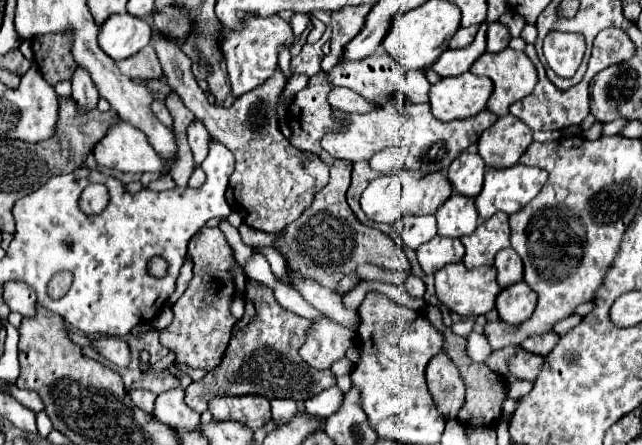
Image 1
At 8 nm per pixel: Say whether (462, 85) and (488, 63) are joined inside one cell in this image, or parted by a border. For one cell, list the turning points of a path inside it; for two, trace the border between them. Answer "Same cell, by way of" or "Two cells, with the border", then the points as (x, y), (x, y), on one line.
Two cells, with the border (470, 71), (476, 76), (487, 76), (493, 82), (494, 89), (491, 91), (488, 102), (486, 102), (486, 109)

